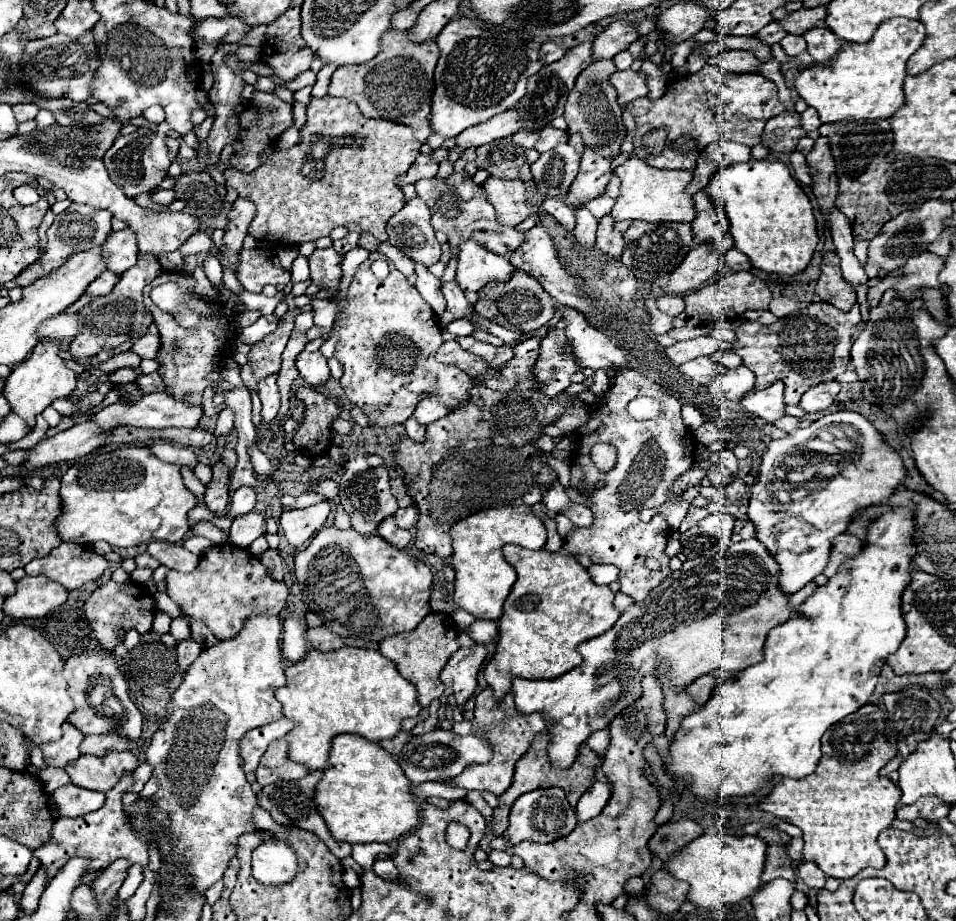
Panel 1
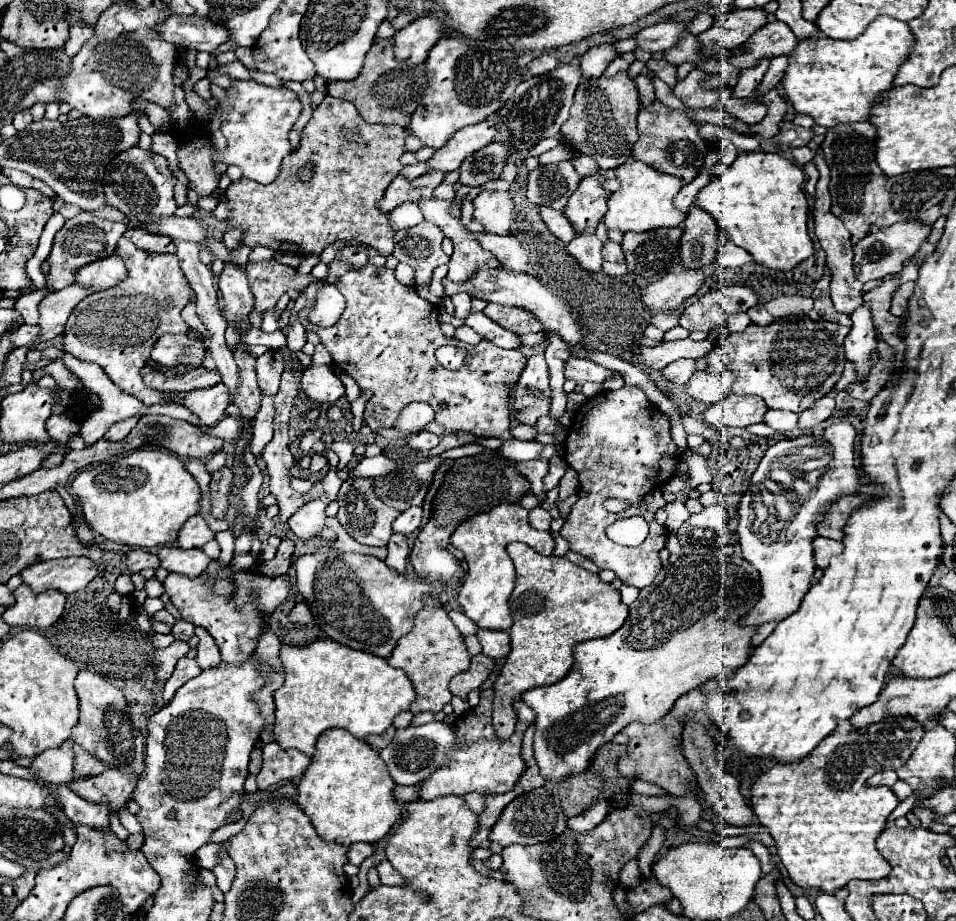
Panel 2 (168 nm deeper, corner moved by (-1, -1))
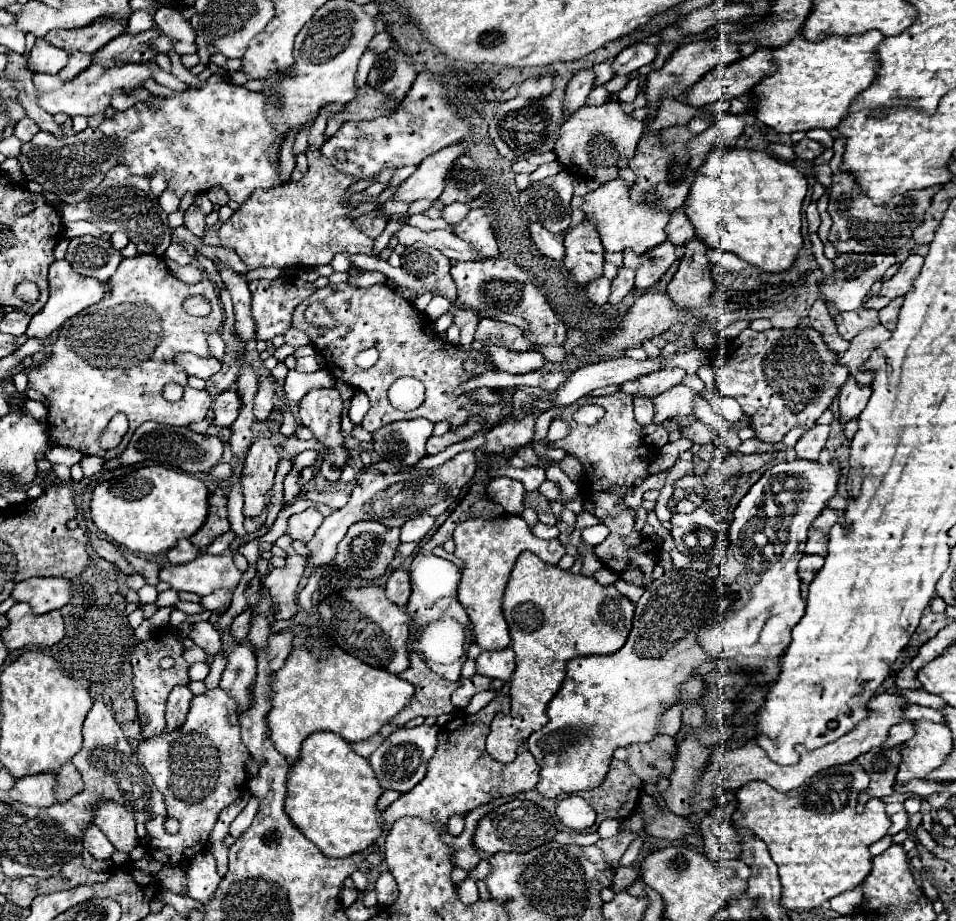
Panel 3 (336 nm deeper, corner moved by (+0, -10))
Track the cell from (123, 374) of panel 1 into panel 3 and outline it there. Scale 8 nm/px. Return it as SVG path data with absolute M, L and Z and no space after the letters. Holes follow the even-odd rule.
M134 255L124 257L106 285L106 295L100 303L88 307L86 311L74 315L74 319L68 319L60 331L58 339L52 345L52 355L40 363L40 367L30 369L28 373L28 387L42 391L44 397L50 399L48 407L48 427L50 427L50 441L52 445L62 447L74 447L82 451L84 455L100 455L104 459L118 457L124 447L128 445L132 433L144 423L144 421L156 421L166 425L190 425L192 421L200 421L206 417L212 397L208 391L198 391L188 387L186 379L188 375L172 363L174 355L180 351L190 351L198 357L210 357L208 343L206 343L206 331L218 329L222 323L222 305L218 291L210 279L204 279L196 285L186 285L180 279L176 279L162 257L156 255ZM192 295L204 295L212 311L206 317L192 317L184 311L182 303L184 299ZM168 383L178 383L184 387L184 395L180 401L170 403L162 397L162 389ZM124 413L128 415L130 429L122 437L120 445L114 449L102 449L100 437L102 431L106 431L106 423L116 415Z

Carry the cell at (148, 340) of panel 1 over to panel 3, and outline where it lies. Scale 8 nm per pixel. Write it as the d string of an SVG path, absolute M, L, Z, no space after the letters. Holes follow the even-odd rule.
M178 353L174 357L174 363L182 367L188 375L194 375L200 379L210 379L214 373L220 371L218 361L214 357L198 357L192 353Z

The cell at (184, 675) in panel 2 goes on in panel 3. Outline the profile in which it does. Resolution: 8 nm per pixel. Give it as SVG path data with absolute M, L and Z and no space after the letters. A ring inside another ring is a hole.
M178 685L170 691L166 701L166 727L180 727L188 713L192 691L186 685Z

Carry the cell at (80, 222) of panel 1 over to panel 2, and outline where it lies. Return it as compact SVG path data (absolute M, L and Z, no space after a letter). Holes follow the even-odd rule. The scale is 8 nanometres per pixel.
M81 212L79 216L67 220L65 226L57 232L55 242L53 242L53 248L51 248L51 254L49 254L51 270L47 274L47 284L49 286L55 286L57 290L61 290L65 286L71 286L73 280L75 280L73 278L75 268L81 268L85 264L91 264L95 260L103 260L103 258L111 256L115 252L117 240L125 234L125 230L127 230L125 224L95 218L89 212Z

